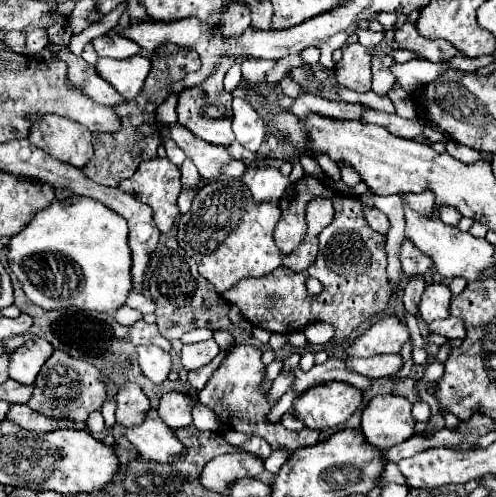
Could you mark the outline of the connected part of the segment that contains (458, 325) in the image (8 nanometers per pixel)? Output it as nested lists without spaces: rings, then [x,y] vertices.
[[[448,317],[442,321],[432,321],[432,325],[426,325],[430,333],[444,335],[448,339],[462,339],[464,337],[464,323],[456,317]]]

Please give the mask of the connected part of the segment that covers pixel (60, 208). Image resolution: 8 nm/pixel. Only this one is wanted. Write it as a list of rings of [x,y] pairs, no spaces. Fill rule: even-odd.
[[[70,195],[64,201],[54,201],[10,239],[8,245],[10,269],[20,281],[26,297],[42,309],[64,309],[78,307],[84,311],[112,313],[122,307],[132,291],[130,281],[130,247],[128,247],[128,225],[122,215],[108,209],[90,197]]]

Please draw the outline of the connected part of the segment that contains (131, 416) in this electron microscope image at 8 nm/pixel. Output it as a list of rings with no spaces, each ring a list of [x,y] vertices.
[[[136,383],[118,385],[114,401],[116,401],[116,421],[122,423],[124,427],[138,425],[150,409],[148,397]]]

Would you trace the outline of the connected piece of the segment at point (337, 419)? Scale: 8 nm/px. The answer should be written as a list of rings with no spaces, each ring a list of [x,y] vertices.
[[[322,383],[304,391],[292,403],[292,413],[310,429],[344,423],[360,405],[362,391],[350,383]]]

